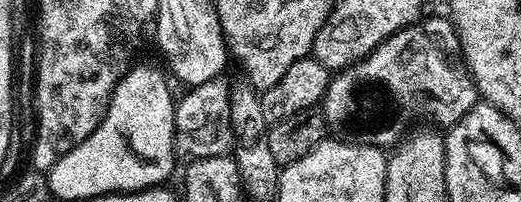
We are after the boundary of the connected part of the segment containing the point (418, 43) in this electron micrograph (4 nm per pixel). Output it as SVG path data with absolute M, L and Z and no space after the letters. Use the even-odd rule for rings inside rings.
M425 16L416 24L408 25L390 35L367 57L352 65L345 65L329 80L328 90L322 102L324 122L339 140L351 141L354 145L375 145L387 150L388 145L396 147L405 140L404 132L415 117L425 117L436 125L451 127L457 125L478 104L476 84L464 62L460 40L456 29L447 16Z

